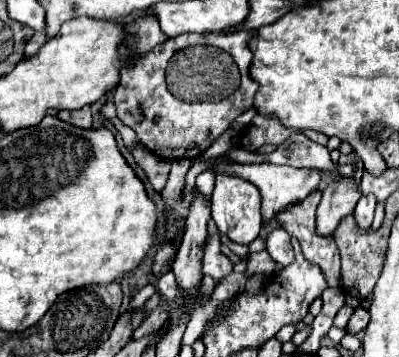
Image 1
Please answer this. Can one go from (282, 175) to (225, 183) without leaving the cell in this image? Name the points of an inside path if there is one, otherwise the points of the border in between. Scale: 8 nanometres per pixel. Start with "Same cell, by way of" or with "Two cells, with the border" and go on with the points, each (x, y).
Two cells, with the border (214, 172), (233, 174), (254, 184), (261, 194), (263, 221)

